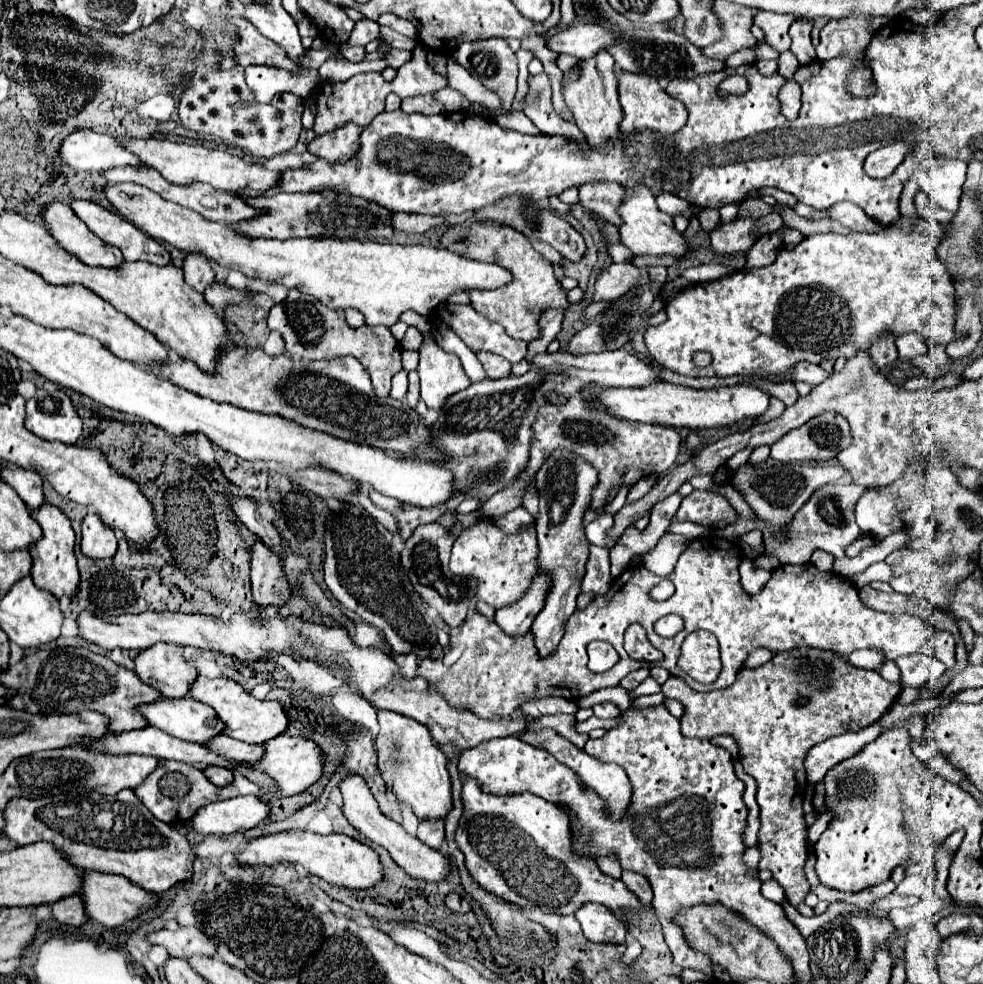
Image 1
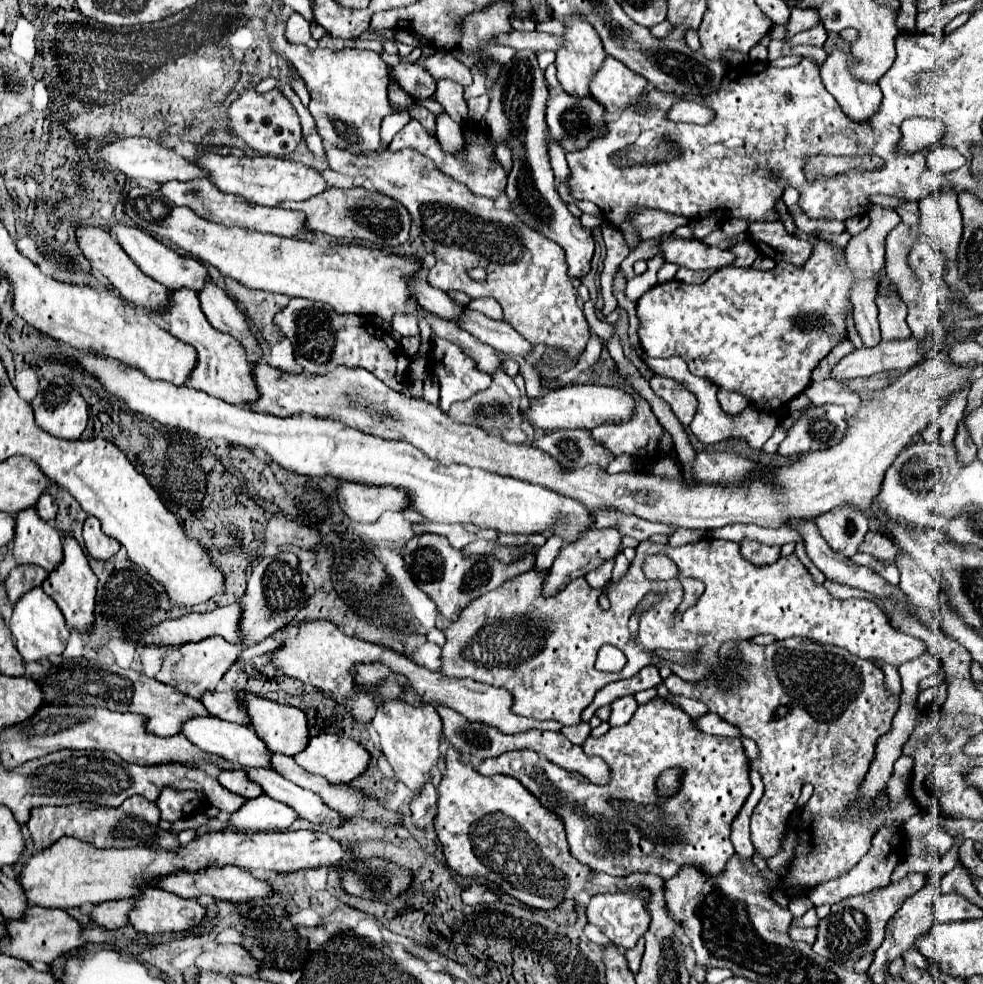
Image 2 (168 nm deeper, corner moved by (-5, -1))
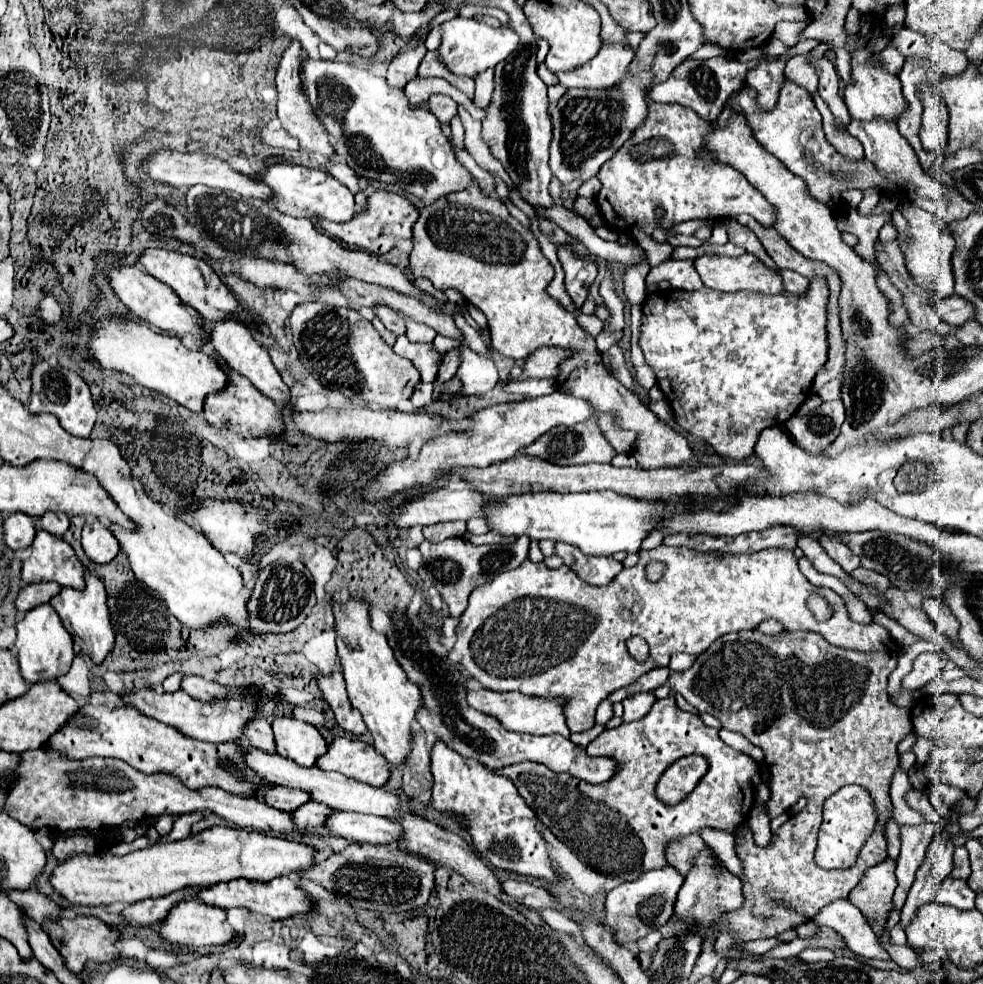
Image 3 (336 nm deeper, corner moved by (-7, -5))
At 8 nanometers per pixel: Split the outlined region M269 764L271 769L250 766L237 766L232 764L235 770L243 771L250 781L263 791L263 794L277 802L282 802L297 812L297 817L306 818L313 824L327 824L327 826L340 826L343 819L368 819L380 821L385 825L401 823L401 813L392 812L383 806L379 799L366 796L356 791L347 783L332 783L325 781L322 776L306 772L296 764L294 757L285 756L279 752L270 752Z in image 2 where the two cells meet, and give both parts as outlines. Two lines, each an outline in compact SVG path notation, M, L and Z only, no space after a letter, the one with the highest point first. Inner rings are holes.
M270 752L269 764L274 772L290 780L290 782L293 782L297 786L300 786L300 788L310 790L311 793L317 794L327 807L331 810L336 810L336 812L340 813L345 819L368 819L370 821L380 821L387 826L401 823L401 813L387 810L379 799L373 799L373 797L366 796L365 794L356 791L356 789L353 789L353 787L348 786L347 783L328 782L325 781L322 776L306 772L306 770L296 764L294 757L285 756L285 754L280 754L279 752Z
M232 764L231 767L243 771L266 796L293 808L297 812L297 817L306 818L311 823L319 825L327 824L327 826L336 827L342 824L344 817L336 810L327 807L317 794L300 788L274 770L236 764Z

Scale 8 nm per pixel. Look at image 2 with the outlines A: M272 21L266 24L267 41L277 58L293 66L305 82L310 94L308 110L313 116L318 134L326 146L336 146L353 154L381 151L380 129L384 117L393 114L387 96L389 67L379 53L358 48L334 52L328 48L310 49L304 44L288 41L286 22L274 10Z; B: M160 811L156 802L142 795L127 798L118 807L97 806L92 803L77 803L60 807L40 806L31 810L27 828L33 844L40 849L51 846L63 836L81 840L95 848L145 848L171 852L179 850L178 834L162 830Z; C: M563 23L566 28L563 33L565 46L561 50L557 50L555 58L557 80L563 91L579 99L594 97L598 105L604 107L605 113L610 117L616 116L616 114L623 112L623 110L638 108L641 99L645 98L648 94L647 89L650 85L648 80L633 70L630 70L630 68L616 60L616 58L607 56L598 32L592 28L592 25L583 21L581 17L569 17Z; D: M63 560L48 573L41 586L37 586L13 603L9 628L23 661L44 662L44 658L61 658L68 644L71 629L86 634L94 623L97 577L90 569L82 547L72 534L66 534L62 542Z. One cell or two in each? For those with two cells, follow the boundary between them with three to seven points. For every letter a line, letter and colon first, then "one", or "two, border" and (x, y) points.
A: one
B: one
C: two, border (607, 56), (589, 82), (589, 92), (592, 96)
D: two, border (41, 586), (43, 591), (60, 610), (64, 621), (70, 629)

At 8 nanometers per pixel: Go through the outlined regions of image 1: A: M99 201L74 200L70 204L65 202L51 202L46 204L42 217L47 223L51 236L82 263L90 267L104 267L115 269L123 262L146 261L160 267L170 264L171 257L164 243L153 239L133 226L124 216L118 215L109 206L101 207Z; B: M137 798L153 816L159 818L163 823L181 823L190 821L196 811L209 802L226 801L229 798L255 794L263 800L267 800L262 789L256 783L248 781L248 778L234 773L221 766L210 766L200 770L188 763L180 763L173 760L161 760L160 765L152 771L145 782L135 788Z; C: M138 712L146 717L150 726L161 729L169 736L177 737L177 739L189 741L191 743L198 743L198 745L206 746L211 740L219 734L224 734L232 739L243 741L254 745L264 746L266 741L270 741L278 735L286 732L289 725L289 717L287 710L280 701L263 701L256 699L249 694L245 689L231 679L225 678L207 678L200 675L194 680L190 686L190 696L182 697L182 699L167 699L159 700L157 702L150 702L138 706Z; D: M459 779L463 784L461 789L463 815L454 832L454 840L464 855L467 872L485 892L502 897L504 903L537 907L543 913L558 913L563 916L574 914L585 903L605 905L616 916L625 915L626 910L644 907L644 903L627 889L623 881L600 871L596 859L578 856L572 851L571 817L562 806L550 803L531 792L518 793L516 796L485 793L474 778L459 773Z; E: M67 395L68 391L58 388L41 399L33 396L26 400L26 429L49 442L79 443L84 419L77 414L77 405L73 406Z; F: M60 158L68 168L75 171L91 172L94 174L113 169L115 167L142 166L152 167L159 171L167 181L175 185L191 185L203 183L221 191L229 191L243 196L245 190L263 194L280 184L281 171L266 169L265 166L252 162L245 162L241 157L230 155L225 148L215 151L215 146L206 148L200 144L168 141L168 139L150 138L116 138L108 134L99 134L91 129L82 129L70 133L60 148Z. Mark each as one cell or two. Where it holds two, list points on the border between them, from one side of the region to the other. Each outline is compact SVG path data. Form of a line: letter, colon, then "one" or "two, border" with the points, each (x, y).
A: two, border (70, 204), (70, 208), (91, 230), (106, 242), (113, 244), (120, 251), (124, 261)
B: two, border (204, 770), (204, 775), (217, 785), (229, 784), (233, 779), (234, 773)
C: two, border (190, 696), (208, 704), (214, 710), (216, 715), (225, 724), (223, 733)
D: one
E: one
F: two, border (119, 139), (121, 144), (132, 152), (144, 165)

